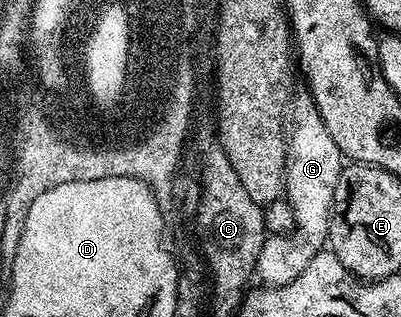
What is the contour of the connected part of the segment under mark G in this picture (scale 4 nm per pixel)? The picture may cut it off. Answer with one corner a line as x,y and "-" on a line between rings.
287,139
285,198
292,211
294,228
288,234
266,236
254,272
260,284
280,287
292,283
297,278
297,273
305,273
305,265
309,265
312,257
324,250
331,220
333,193
344,166
345,156
337,149
337,141
333,141
331,149
331,145
319,147

